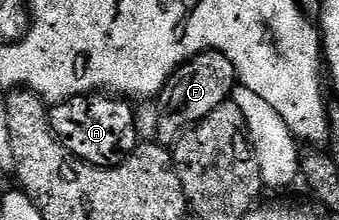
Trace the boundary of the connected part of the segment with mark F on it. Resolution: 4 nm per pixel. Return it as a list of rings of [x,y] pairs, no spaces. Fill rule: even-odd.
[[[211,49],[181,65],[167,79],[165,87],[156,98],[156,104],[158,104],[157,144],[173,147],[189,129],[193,129],[205,117],[212,115],[216,107],[231,100],[237,81],[238,70],[232,67],[230,60],[223,53],[217,53]]]

